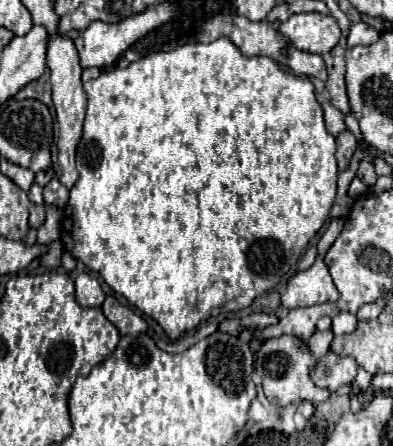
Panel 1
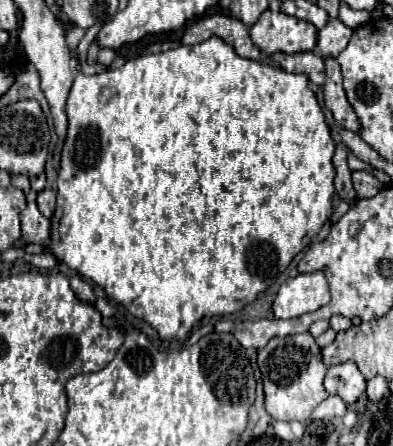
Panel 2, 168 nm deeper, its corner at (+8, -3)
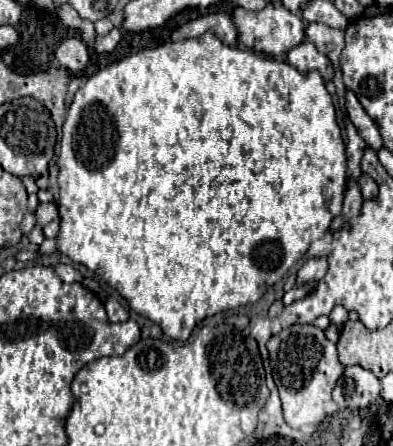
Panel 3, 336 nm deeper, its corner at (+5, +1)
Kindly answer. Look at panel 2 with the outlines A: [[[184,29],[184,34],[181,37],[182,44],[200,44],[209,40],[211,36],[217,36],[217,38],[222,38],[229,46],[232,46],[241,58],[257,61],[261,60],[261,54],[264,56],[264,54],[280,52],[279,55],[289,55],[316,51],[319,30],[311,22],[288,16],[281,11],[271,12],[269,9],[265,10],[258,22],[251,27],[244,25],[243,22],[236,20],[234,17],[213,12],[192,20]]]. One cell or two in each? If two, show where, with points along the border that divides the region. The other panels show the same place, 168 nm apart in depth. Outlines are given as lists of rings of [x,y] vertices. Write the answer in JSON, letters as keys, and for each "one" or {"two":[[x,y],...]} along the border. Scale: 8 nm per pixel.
{"A":{"two":[[250,27],[249,35],[251,41],[260,54]]}}

